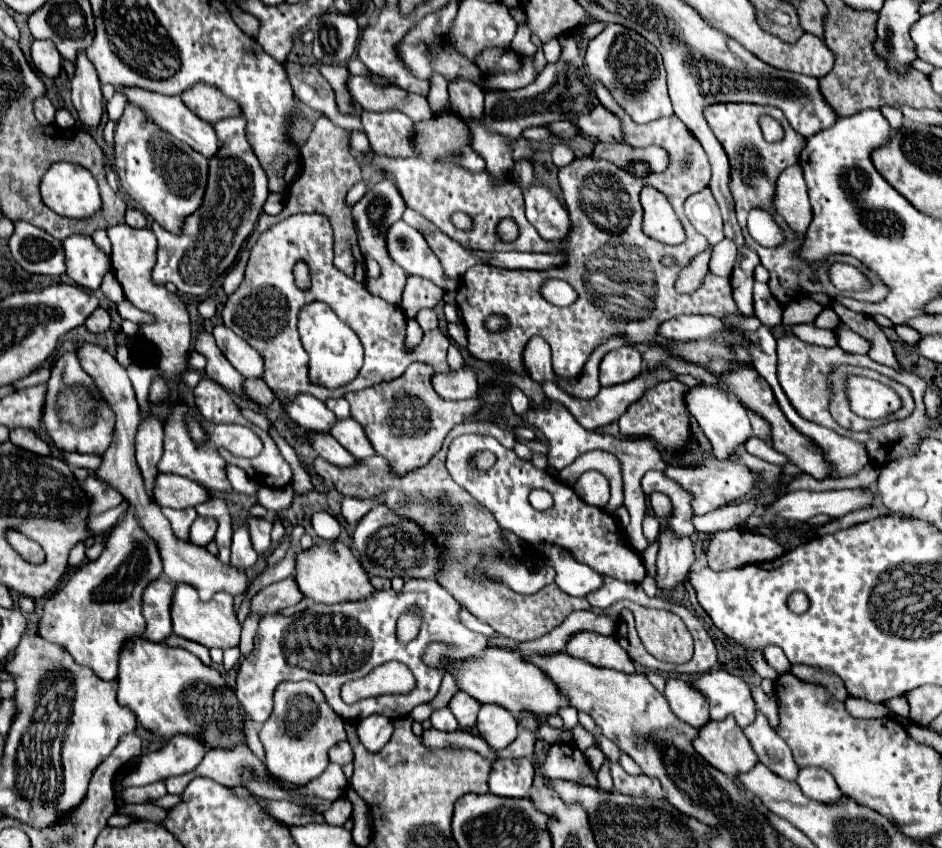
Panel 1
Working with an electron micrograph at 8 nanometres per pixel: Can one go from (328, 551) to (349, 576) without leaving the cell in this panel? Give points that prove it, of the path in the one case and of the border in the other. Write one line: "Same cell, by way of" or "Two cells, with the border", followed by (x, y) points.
Same cell, by way of (336, 564)

